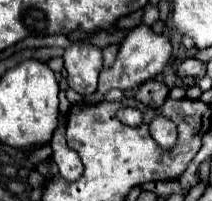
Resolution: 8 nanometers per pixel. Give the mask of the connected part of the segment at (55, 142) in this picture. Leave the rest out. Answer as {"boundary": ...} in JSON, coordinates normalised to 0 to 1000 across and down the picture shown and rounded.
{"boundary":[[[274,637],[236,697],[245,726],[245,786],[283,836],[283,866],[311,896],[368,896],[396,856],[396,816],[368,776],[368,756],[349,756],[340,736],[311,726],[311,677],[302,677],[302,637]]]}

